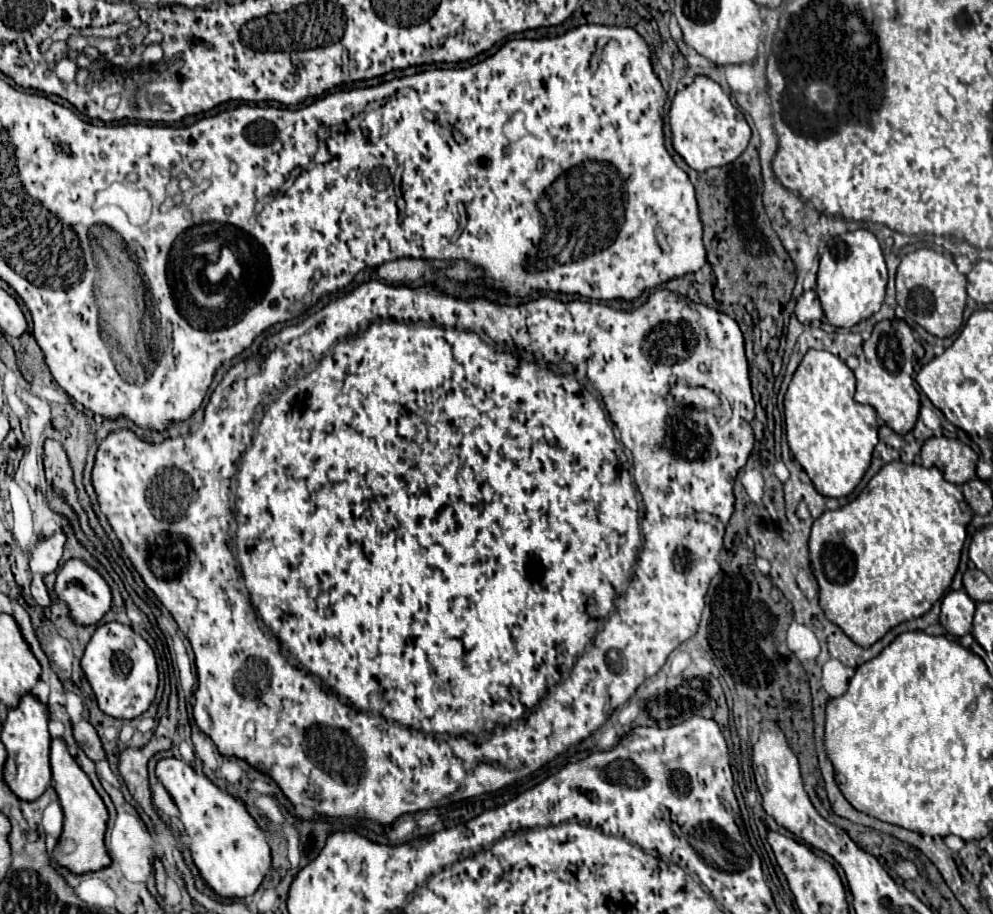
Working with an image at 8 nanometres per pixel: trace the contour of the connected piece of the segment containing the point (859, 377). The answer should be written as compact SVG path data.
M882 320L874 326L870 340L862 346L860 366L854 370L856 374L856 396L854 400L860 404L868 404L878 412L878 418L886 422L894 432L906 434L914 428L918 420L920 396L914 388L914 364L925 355L921 343L916 340L910 326L904 320Z

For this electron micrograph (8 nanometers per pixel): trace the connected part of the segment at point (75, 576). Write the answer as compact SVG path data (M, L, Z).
M80 558L68 560L56 578L56 592L70 606L70 616L78 624L96 624L112 606L108 582Z

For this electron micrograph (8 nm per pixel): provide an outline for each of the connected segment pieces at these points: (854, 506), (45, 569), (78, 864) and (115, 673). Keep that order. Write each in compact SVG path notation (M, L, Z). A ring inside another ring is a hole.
M900 460L890 462L886 466L882 466L882 470L868 482L868 486L860 492L860 496L856 500L852 500L850 504L846 504L840 510L828 510L824 512L812 526L812 536L810 536L810 562L812 562L812 570L816 572L816 580L820 586L820 606L826 614L826 618L830 622L834 622L838 628L842 628L842 632L858 646L862 648L870 648L874 642L878 642L890 628L906 622L906 620L914 620L924 616L934 602L938 602L950 588L952 578L958 570L958 562L960 562L960 554L966 542L966 528L972 520L974 512L972 508L966 504L960 486L950 484L944 480L942 472L938 468L924 468L918 464L904 464Z
M64 528L56 530L52 536L38 538L36 546L30 554L30 568L34 572L34 578L42 578L44 574L50 574L58 568L58 562L62 558L66 544L66 532Z
M62 738L52 740L50 764L52 764L54 788L58 792L58 800L64 810L64 832L58 838L58 844L54 848L56 862L76 874L94 872L94 870L108 866L110 856L104 846L104 832L106 832L106 822L108 822L106 804L102 802L100 794L94 790L86 772L82 772L82 768L78 768L76 760L70 756L66 742Z
M106 622L96 628L82 656L82 670L96 694L100 710L108 716L132 720L144 714L156 696L158 666L154 650L126 624Z

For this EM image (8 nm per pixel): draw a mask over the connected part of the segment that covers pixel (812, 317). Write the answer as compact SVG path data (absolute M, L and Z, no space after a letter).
M814 290L804 292L798 298L798 302L796 302L796 318L800 322L816 322L816 320L822 320L824 318L820 300L818 300L818 296L816 296Z

